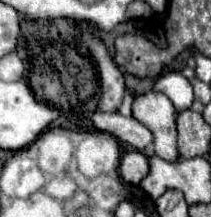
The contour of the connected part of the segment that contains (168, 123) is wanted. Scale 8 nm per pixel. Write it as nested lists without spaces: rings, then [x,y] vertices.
[[[148,91],[136,95],[132,103],[132,117],[154,133],[154,153],[166,161],[178,157],[176,149],[176,109],[166,95]]]

